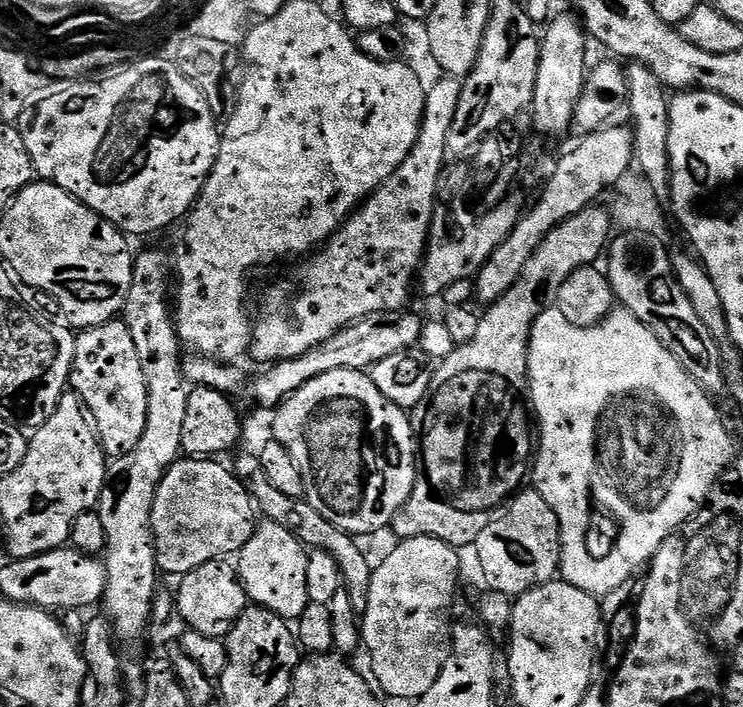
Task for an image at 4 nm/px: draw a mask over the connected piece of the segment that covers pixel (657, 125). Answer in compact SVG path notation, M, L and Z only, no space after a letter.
M629 63L626 68L628 78L628 103L631 116L630 127L634 138L634 164L649 179L654 194L664 198L669 195L670 186L670 103L669 93L662 82L646 64Z

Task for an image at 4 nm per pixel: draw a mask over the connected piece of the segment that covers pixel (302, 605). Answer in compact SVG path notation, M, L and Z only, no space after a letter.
M264 520L257 523L250 542L241 548L238 553L238 571L240 581L244 583L244 589L249 601L257 608L265 608L274 614L278 614L283 620L289 622L299 621L300 615L308 608L308 595L306 594L306 562L308 561L309 549L303 540L294 538L290 530L282 530L274 522Z

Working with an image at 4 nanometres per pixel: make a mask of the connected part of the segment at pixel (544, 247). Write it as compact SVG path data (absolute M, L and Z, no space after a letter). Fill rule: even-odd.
M589 206L557 228L552 228L538 250L534 250L530 262L526 262L526 270L522 270L518 282L514 282L502 298L483 309L474 339L457 344L456 349L433 371L430 390L426 390L424 397L410 412L418 437L418 471L410 498L390 525L390 532L396 538L403 541L415 536L429 536L441 539L457 550L464 550L467 544L468 547L475 545L484 527L493 520L493 513L503 509L521 487L519 484L527 472L529 475L530 461L534 456L534 424L528 405L528 343L536 327L536 319L542 306L551 305L559 297L562 286L573 274L581 268L595 265L596 259L605 255L612 230L614 232L613 217L607 211L604 213L600 206Z

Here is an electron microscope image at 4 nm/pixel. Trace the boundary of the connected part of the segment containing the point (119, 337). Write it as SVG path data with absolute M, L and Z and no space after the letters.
M123 319L83 329L77 335L70 388L84 404L105 457L125 456L138 446L142 430L146 430L148 391L134 338L130 338L130 330Z

